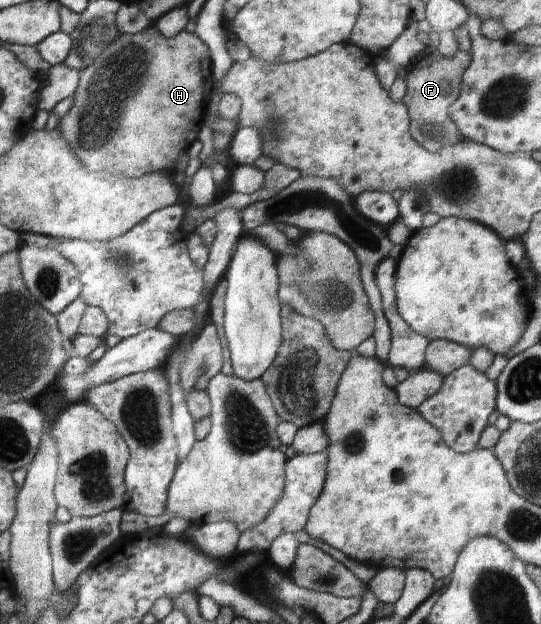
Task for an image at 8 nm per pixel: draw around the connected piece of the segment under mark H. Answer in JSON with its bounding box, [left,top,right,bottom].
[59,26,214,179]

